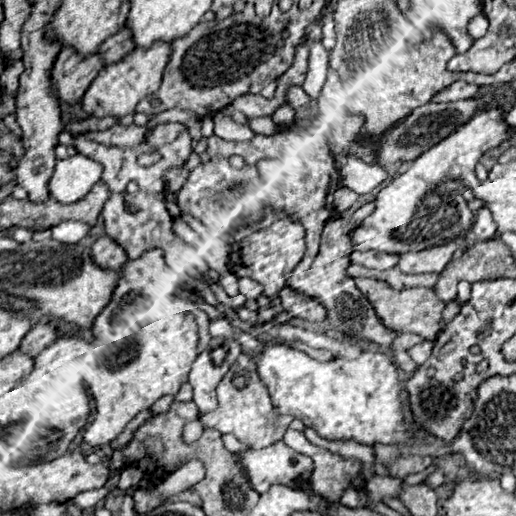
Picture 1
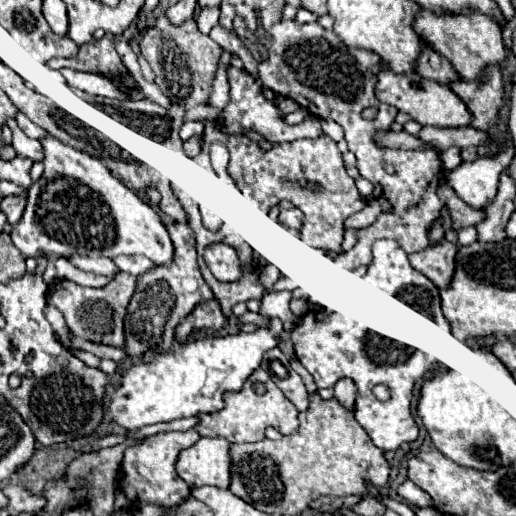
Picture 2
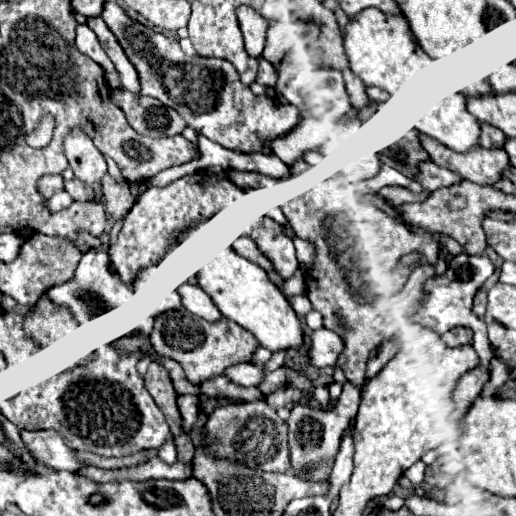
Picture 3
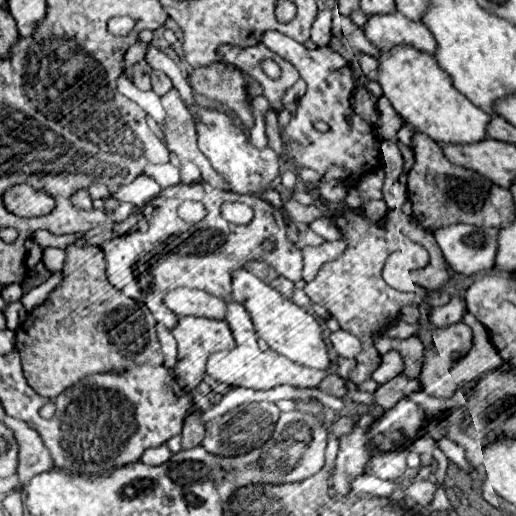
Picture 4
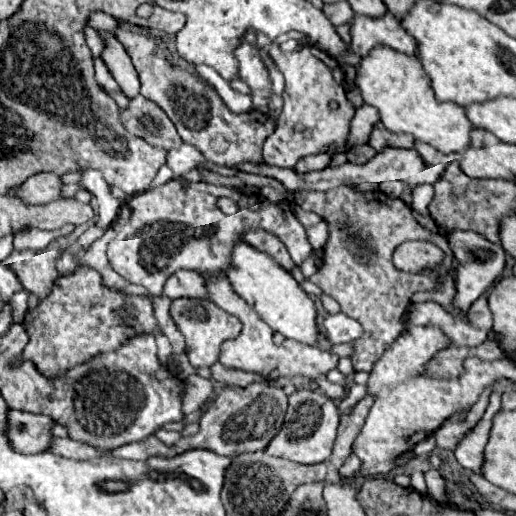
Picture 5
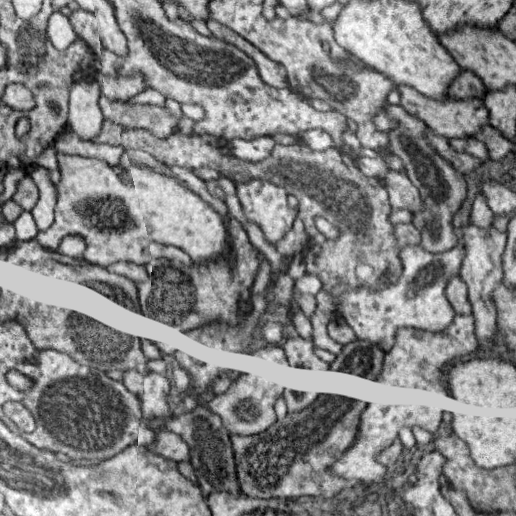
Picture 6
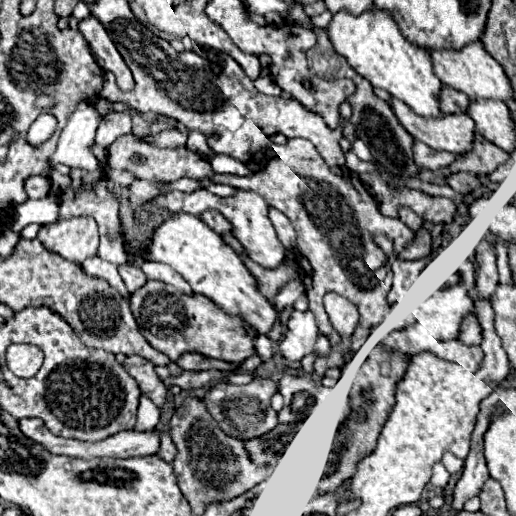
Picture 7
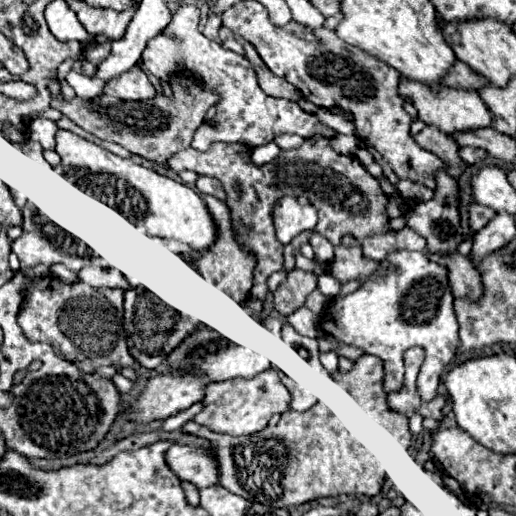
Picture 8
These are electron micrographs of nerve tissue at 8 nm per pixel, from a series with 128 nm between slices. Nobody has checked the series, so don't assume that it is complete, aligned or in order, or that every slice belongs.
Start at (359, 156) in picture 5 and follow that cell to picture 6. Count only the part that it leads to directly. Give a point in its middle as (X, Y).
(193, 69)

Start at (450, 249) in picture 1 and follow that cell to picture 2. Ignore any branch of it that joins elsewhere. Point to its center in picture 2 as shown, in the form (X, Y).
(104, 267)

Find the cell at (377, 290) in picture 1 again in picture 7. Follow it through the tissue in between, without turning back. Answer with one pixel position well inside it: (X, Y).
(35, 278)

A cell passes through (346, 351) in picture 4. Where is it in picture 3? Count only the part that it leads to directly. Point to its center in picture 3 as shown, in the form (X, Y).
(326, 346)

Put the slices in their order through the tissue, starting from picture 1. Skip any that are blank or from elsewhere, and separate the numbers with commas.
1, 2, 8, 6, 7, 3, 5, 4

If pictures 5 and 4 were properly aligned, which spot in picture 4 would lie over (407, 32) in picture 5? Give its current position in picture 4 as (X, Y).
(415, 19)

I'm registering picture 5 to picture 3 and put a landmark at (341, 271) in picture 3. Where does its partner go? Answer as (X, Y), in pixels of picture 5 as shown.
(344, 254)

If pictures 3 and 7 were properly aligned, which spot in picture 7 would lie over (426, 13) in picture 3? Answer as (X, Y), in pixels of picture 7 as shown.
(412, 13)

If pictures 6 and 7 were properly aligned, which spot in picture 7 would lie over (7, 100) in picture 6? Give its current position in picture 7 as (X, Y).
(7, 101)

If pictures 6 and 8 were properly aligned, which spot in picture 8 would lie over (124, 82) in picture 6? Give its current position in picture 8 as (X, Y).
(130, 92)

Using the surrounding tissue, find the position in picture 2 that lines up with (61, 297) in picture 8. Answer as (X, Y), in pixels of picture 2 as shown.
(69, 289)

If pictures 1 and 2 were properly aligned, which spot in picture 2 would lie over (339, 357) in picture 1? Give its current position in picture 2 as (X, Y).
(155, 355)

